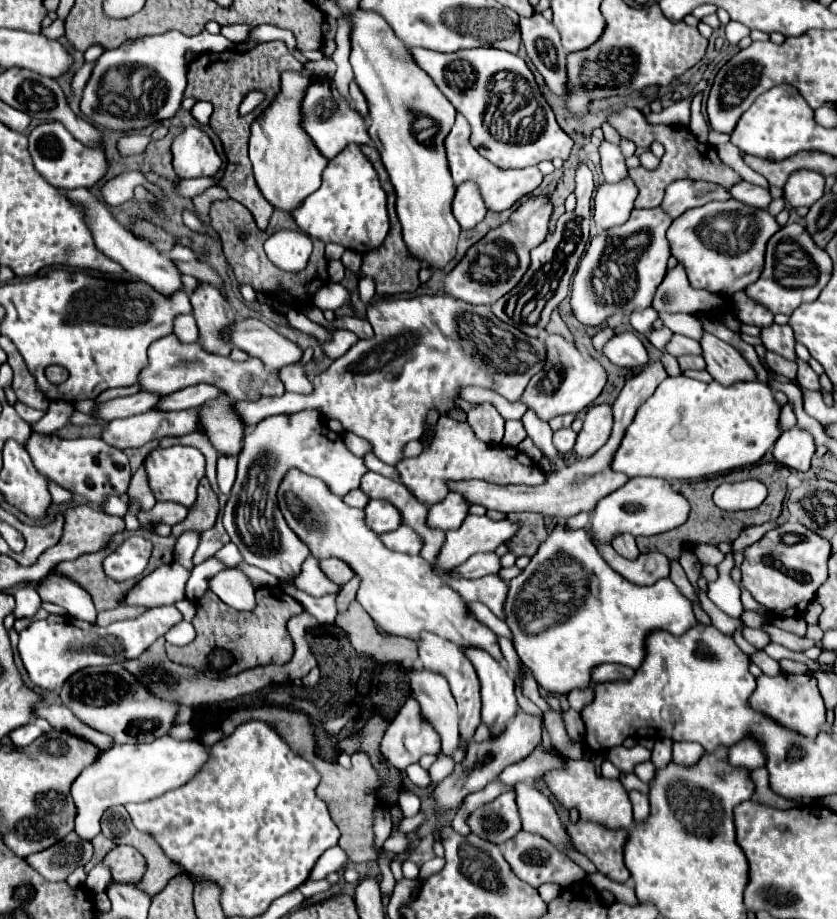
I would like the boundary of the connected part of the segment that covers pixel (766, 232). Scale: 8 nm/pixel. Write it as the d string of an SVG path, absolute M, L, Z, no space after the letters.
M738 199L710 201L672 221L668 229L668 243L672 257L676 257L686 269L694 289L734 295L760 277L766 243L778 229L780 225L766 209L754 209Z

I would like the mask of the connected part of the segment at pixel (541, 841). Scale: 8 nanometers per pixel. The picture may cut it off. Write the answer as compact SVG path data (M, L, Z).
M524 829L520 833L516 833L510 841L506 841L502 845L502 851L504 851L504 859L510 863L512 871L518 875L518 879L526 881L532 887L540 887L542 883L558 883L562 887L568 887L586 877L584 869L580 865L576 865L572 859L568 859L562 851L558 851L556 845L550 845L550 841L546 841L544 837L540 837L536 833L528 833Z

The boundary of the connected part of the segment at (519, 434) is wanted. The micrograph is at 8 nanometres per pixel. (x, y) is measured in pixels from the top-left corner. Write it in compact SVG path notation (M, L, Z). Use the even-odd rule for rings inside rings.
M506 421L506 435L502 439L502 445L506 447L518 447L526 439L526 429L522 421Z

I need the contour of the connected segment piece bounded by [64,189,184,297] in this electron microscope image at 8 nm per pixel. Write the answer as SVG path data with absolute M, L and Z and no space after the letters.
M72 189L72 191L64 191L66 197L70 201L76 201L80 203L84 209L86 209L86 223L88 227L92 229L92 235L94 235L94 241L96 241L96 247L106 255L110 257L112 261L120 263L130 275L138 277L140 281L146 281L146 285L150 285L152 289L158 289L158 293L170 297L170 293L176 293L178 289L184 291L184 285L182 285L182 273L180 269L174 265L172 259L160 255L148 241L142 241L138 237L134 237L124 225L120 225L110 213L108 209L104 207L104 203L100 203L98 197L90 195L88 189Z

